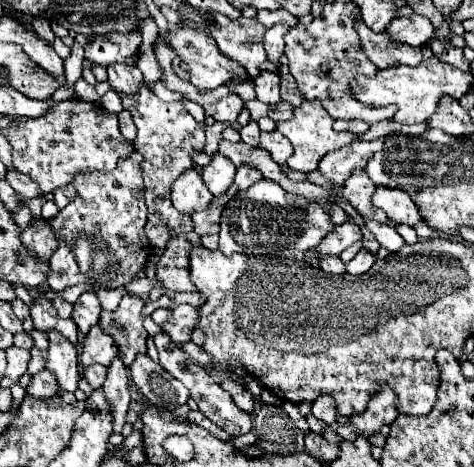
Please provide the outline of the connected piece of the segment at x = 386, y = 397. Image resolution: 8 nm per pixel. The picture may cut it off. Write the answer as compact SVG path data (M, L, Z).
M380 385L380 389L374 393L374 397L370 397L366 411L360 415L352 415L350 421L358 427L360 433L374 435L380 431L382 425L390 425L398 417L396 401L398 401L398 397L396 397L394 389Z

